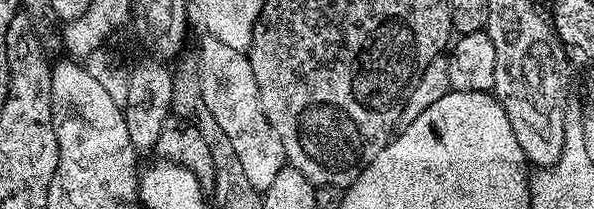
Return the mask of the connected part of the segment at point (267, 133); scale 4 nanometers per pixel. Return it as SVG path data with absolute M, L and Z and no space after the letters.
M206 35L203 38L196 60L204 103L208 103L208 111L212 111L216 123L220 123L224 135L228 135L228 139L232 142L232 147L240 159L240 164L244 166L244 172L252 182L252 187L264 191L272 187L276 175L287 168L284 143L280 143L280 135L272 131L272 123L268 123L260 107L260 99L256 91L256 75L252 75L249 56L236 51L233 47L227 47L215 37Z

